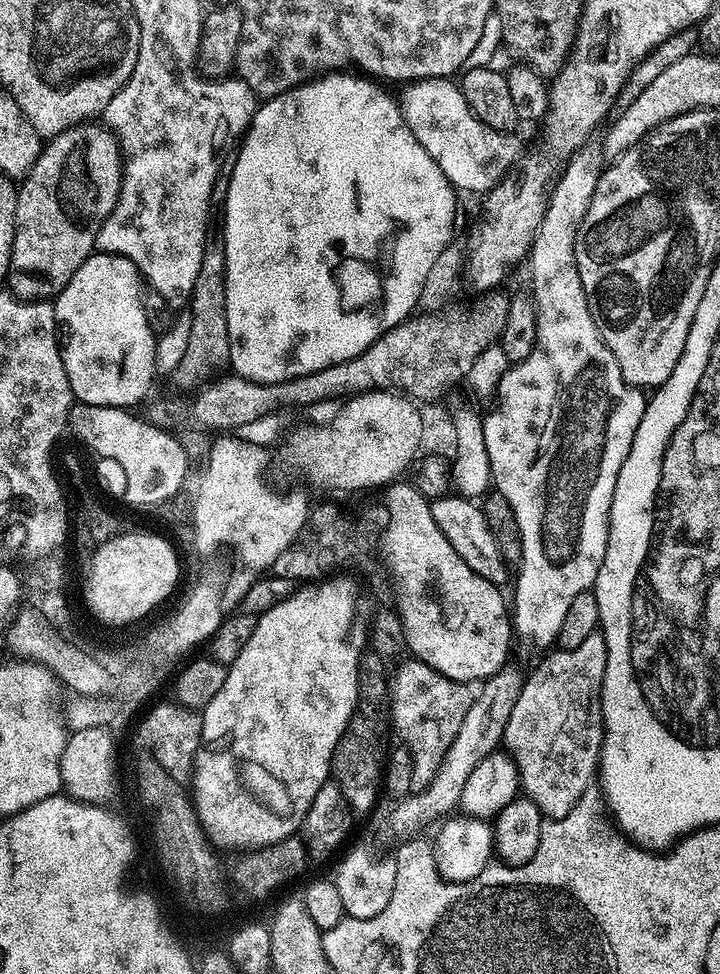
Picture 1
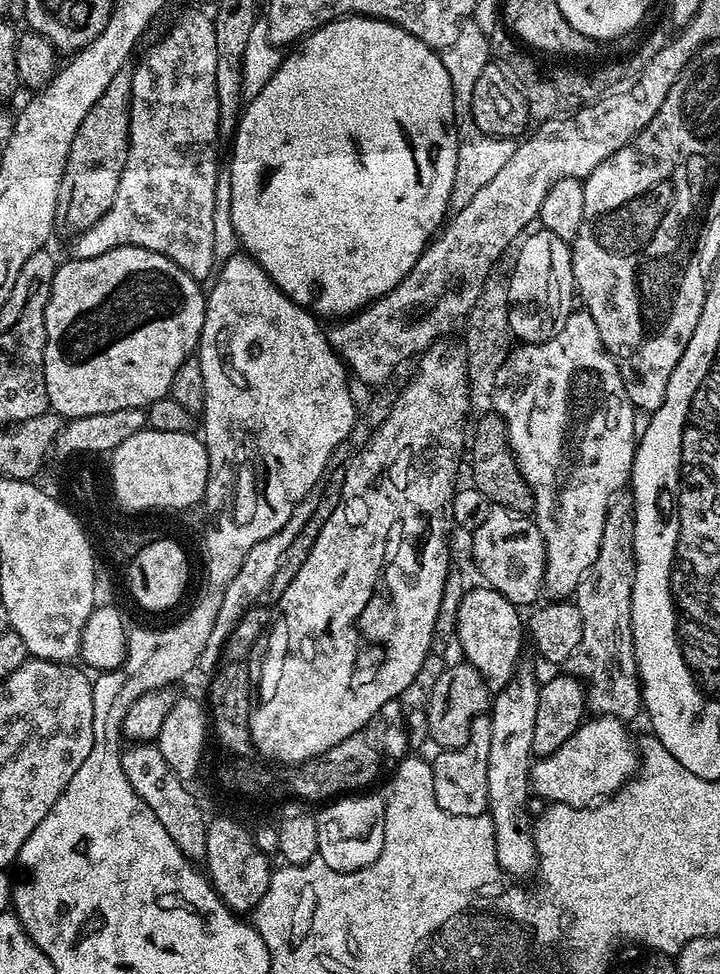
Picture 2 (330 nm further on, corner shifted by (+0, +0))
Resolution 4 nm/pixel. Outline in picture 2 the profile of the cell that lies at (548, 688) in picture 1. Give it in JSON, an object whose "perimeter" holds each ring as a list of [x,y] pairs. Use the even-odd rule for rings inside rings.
{"perimeter":[[[621,490],[613,498],[608,508],[606,524],[602,526],[602,544],[598,558],[590,570],[580,579],[574,593],[574,603],[582,614],[582,642],[578,650],[570,654],[566,665],[567,675],[586,682],[586,704],[593,713],[615,716],[623,722],[631,722],[636,715],[641,715],[640,676],[636,672],[636,659],[632,649],[632,631],[630,630],[630,594],[634,590],[634,570],[636,563],[632,554],[634,538],[634,518],[632,517],[631,491]]]}

